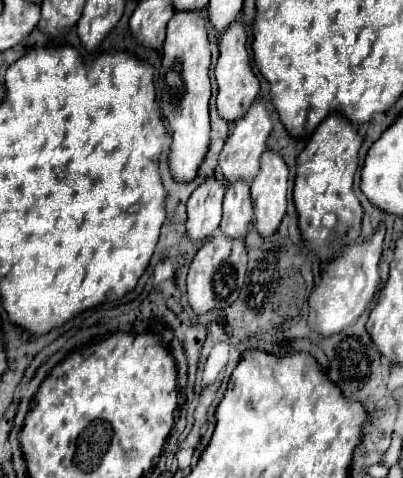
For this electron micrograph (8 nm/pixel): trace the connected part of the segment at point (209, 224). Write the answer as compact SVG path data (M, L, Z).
M206 177L188 199L186 231L194 241L210 237L222 219L222 197L226 191L224 177Z

